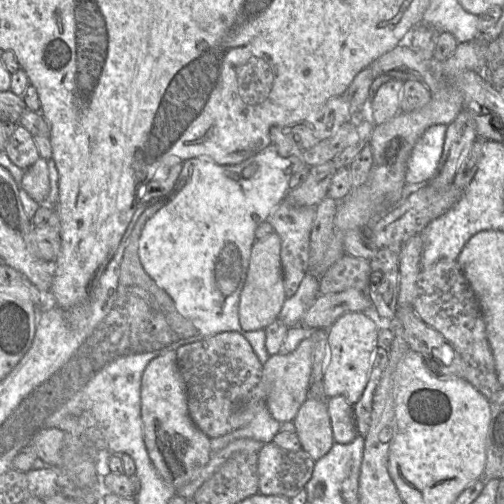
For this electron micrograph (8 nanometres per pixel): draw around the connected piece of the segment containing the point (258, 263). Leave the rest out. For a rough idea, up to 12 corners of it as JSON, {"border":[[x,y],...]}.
{"border":[[280,238],[252,246],[238,311],[265,330],[286,299]]}

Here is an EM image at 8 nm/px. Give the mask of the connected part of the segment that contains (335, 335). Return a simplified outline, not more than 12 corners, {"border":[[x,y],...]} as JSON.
{"border":[[352,312],[328,328],[328,398],[359,401],[382,325]]}

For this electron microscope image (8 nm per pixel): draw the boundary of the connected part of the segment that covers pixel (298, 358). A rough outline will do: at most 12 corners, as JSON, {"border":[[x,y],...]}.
{"border":[[317,332],[263,365],[266,406],[292,422],[308,398]]}

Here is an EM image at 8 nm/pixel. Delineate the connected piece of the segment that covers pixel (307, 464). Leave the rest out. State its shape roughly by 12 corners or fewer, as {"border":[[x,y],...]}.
{"border":[[304,450],[258,452],[259,493],[291,499],[310,480]]}

